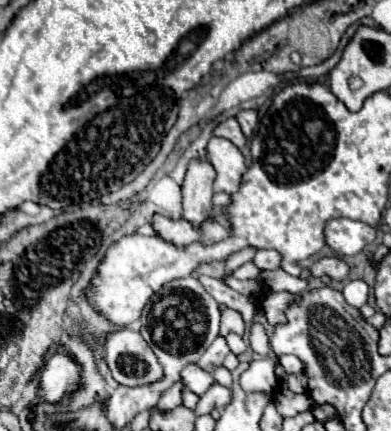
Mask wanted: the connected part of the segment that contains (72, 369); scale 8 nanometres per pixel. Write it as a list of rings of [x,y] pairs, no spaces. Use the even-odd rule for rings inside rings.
[[[52,354],[38,378],[40,390],[32,404],[38,402],[58,402],[64,394],[78,390],[80,368],[66,354]]]

